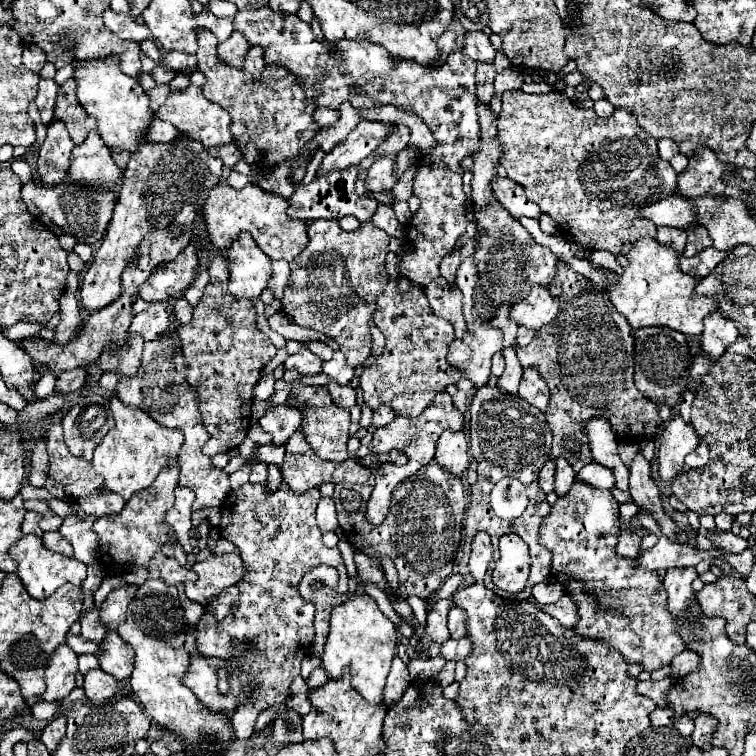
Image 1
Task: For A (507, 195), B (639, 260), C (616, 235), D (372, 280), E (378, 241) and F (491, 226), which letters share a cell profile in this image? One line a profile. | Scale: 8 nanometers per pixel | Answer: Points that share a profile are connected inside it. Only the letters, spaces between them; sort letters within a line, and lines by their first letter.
A
B
C
D E
F

